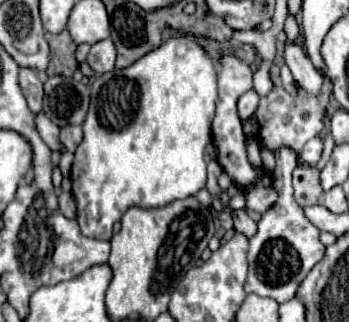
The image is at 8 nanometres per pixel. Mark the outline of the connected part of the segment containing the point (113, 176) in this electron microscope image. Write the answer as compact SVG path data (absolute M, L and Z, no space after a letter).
M173 36L165 40L159 48L151 50L131 66L123 70L113 70L109 74L101 74L91 84L91 106L87 112L87 118L83 122L83 142L75 150L75 170L71 168L71 182L73 182L73 198L77 202L77 222L85 236L99 238L99 240L111 240L113 236L113 224L125 214L129 206L141 206L141 208L155 208L165 206L173 200L187 198L197 194L207 180L207 164L205 164L205 146L211 140L211 120L215 114L215 100L217 100L217 70L213 60L207 56L205 48L197 44L191 36Z

